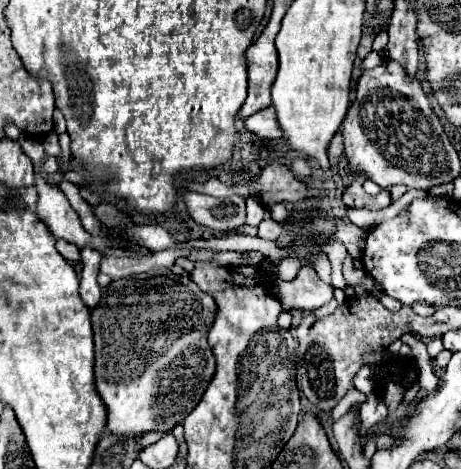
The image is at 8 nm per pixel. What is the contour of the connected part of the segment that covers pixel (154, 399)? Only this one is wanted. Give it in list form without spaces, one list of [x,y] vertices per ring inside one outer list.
[[[174,272],[138,274],[114,280],[92,310],[92,328],[96,342],[96,390],[106,404],[106,428],[118,436],[138,436],[150,430],[172,430],[200,402],[216,372],[214,354],[206,342],[208,330],[218,308],[212,296],[198,290],[186,276]]]

